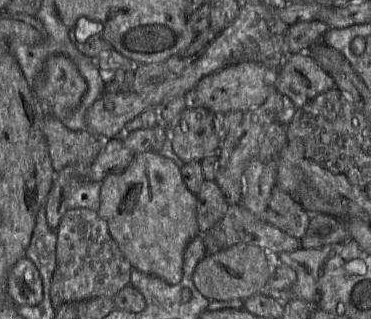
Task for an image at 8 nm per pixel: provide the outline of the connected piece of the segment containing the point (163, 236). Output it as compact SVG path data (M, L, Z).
M146 151L135 155L123 171L108 175L101 182L97 214L106 222L111 238L132 268L159 277L170 285L181 282L184 252L188 244L199 235L197 198L188 190L180 169L171 159Z

